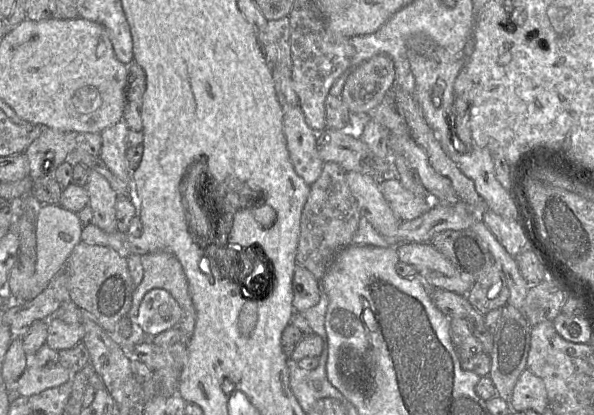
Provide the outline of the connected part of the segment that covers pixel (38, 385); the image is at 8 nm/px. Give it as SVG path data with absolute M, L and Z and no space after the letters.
M35 356L27 358L27 366L18 381L18 396L30 397L72 379L72 373L61 364L48 369L38 366Z

